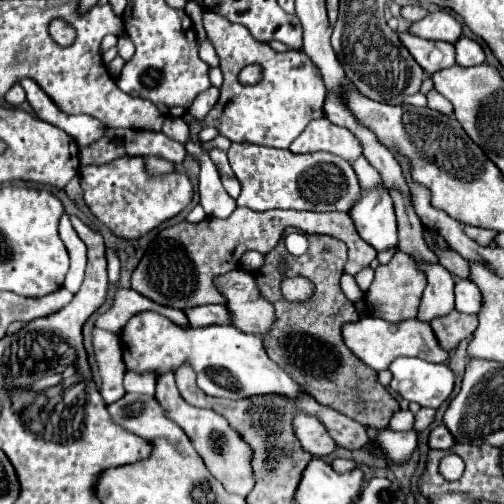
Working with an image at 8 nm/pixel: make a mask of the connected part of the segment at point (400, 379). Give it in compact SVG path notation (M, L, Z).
M397 358L389 370L393 372L391 390L419 406L439 408L451 396L455 386L455 374L447 364Z

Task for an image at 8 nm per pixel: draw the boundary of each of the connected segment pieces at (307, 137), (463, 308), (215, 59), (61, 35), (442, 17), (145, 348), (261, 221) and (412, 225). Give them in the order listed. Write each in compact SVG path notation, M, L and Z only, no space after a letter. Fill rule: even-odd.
M327 118L311 120L307 128L297 136L297 140L289 146L289 150L297 154L323 150L323 152L337 154L347 162L353 162L363 154L359 140L347 128L335 126Z
M463 280L463 282L455 284L455 308L459 312L479 314L481 304L483 304L483 296L481 296L481 290L477 288L477 284L473 284L471 280Z
M206 39L198 43L199 46L199 56L208 65L218 67L219 57L217 56L215 49L209 39Z
M55 18L49 26L49 34L51 38L59 44L59 46L69 46L75 40L75 28L71 28L71 24L67 24L61 18Z
M439 10L411 24L411 32L425 40L443 40L455 44L455 40L461 38L461 24L451 14Z
M141 312L133 316L121 332L123 360L129 370L145 372L155 370L155 374L173 372L183 362L189 362L197 372L199 388L217 398L249 398L249 396L285 396L289 400L299 400L305 392L303 388L279 368L265 352L263 340L255 334L245 334L235 326L205 326L205 328L181 328L159 316L155 312Z
M235 208L233 214L225 220L221 218L205 218L199 224L191 224L187 220L169 226L157 234L153 248L143 256L139 266L131 276L131 288L145 298L155 300L157 304L171 306L177 310L193 308L201 304L201 298L207 298L211 304L225 304L223 294L215 288L215 276L227 274L231 270L241 268L241 256L247 250L257 252L271 252L281 234L287 226L293 226L305 234L331 234L343 240L349 248L349 260L345 264L345 272L355 276L359 270L367 268L377 252L357 236L353 230L353 220L349 220L343 212L297 212L297 210L267 210L267 212L253 212L249 208ZM179 252L175 260L169 254Z
M389 190L393 204L395 204L395 214L397 214L397 224L399 224L399 250L409 252L415 256L421 254L423 260L433 260L437 262L437 256L425 246L423 242L423 222L413 210L413 204L407 196L401 196L399 190Z

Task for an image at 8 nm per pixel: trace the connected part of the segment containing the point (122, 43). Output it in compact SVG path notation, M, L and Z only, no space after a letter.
M121 34L121 36L119 36L117 48L119 48L119 56L121 56L121 58L129 60L129 58L133 56L133 42L129 40L129 36L127 36L127 34Z

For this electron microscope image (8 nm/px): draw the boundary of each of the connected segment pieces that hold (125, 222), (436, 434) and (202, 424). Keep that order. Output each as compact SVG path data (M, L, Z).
M125 156L101 166L83 166L79 174L85 204L113 234L123 238L139 238L151 232L161 222L177 216L193 198L193 184L185 172L153 176L141 158Z
M443 424L437 426L435 430L431 430L431 434L429 434L429 448L449 450L449 448L453 448L453 444L455 444L455 440L453 440L453 436L447 432L447 428Z
M165 374L165 376L157 378L155 396L161 402L161 406L169 412L169 418L175 420L187 432L187 436L193 440L193 446L199 452L199 456L203 458L207 470L217 480L221 480L225 490L247 496L255 486L255 476L253 476L253 468L251 468L253 448L249 448L249 444L245 444L241 434L233 426L229 426L227 420L221 414L187 404L181 398L181 394L179 394L179 390L175 386L175 376L173 374Z

